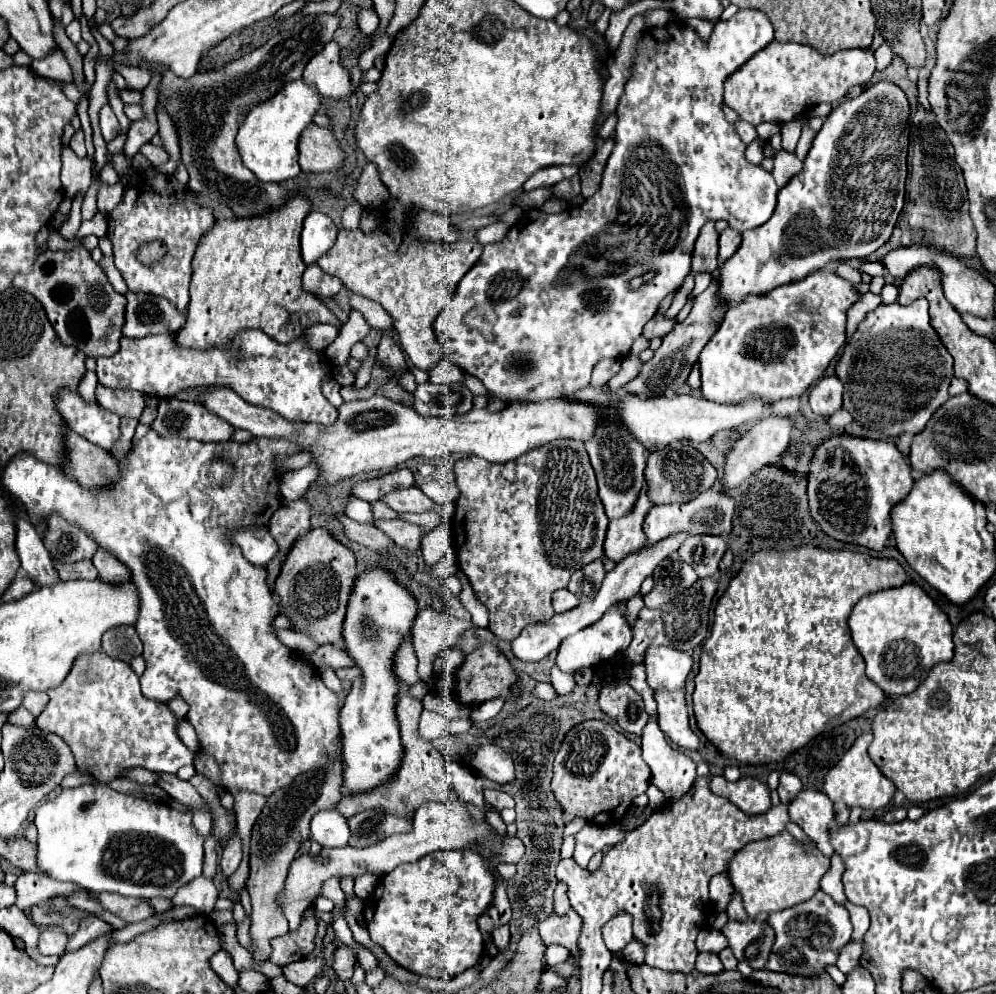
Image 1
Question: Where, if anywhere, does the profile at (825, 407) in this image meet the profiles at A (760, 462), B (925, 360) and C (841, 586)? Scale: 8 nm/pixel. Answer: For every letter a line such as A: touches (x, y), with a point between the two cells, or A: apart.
A: apart
B: touches (843, 388)
C: apart

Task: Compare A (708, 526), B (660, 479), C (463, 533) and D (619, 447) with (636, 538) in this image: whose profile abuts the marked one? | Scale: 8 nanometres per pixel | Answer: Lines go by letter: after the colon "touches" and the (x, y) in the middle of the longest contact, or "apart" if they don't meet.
A: touches (642, 524)
B: touches (647, 495)
C: touches (604, 538)
D: touches (634, 507)

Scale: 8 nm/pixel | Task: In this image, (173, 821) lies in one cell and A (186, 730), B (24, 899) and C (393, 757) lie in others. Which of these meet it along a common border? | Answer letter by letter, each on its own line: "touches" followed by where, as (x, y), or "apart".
A: apart
B: touches (65, 881)
C: apart

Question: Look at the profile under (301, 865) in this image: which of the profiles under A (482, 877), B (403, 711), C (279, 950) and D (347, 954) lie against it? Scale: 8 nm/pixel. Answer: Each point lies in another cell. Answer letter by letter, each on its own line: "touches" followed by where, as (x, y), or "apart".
A: touches (426, 855)
B: touches (435, 800)
C: touches (301, 920)
D: apart

